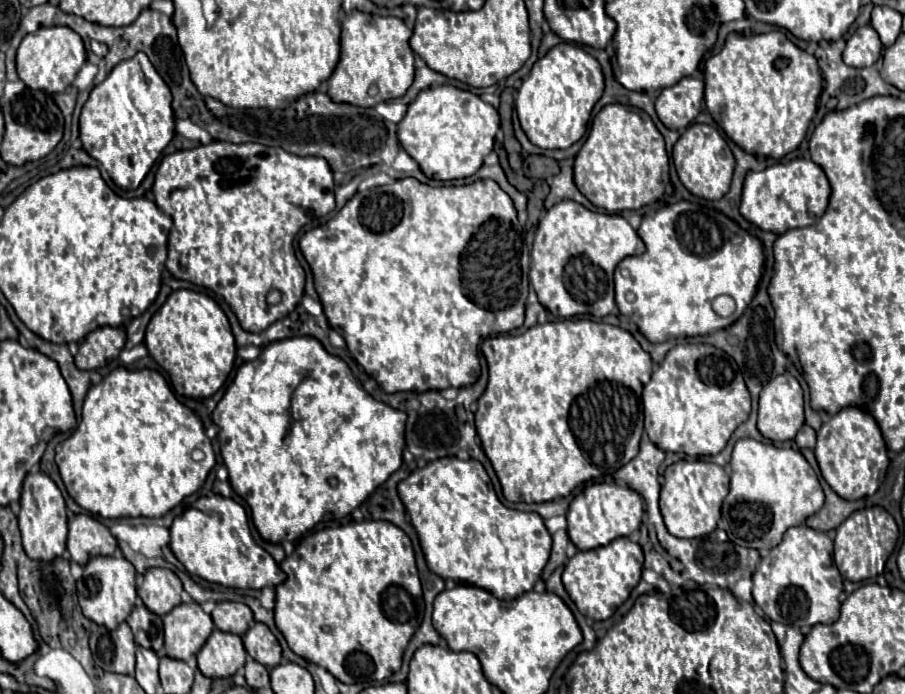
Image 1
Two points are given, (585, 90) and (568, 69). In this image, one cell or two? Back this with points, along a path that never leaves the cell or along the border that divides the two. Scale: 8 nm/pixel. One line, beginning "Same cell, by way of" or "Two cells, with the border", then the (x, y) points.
Same cell, by way of (582, 89)

